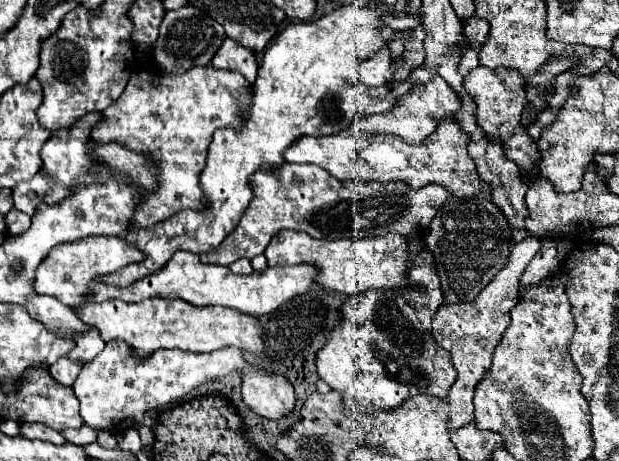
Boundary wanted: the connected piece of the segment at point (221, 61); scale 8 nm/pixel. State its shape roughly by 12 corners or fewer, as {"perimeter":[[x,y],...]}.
{"perimeter":[[225,38],[211,64],[255,82],[257,58]]}

